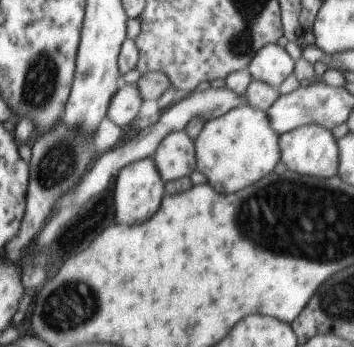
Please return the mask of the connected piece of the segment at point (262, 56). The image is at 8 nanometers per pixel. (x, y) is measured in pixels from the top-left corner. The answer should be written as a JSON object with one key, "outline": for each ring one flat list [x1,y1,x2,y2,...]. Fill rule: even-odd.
{"outline":[[273,44,261,47,246,66,253,80,262,81,274,88,277,88,287,75,291,75,294,69,293,59,279,45]]}

